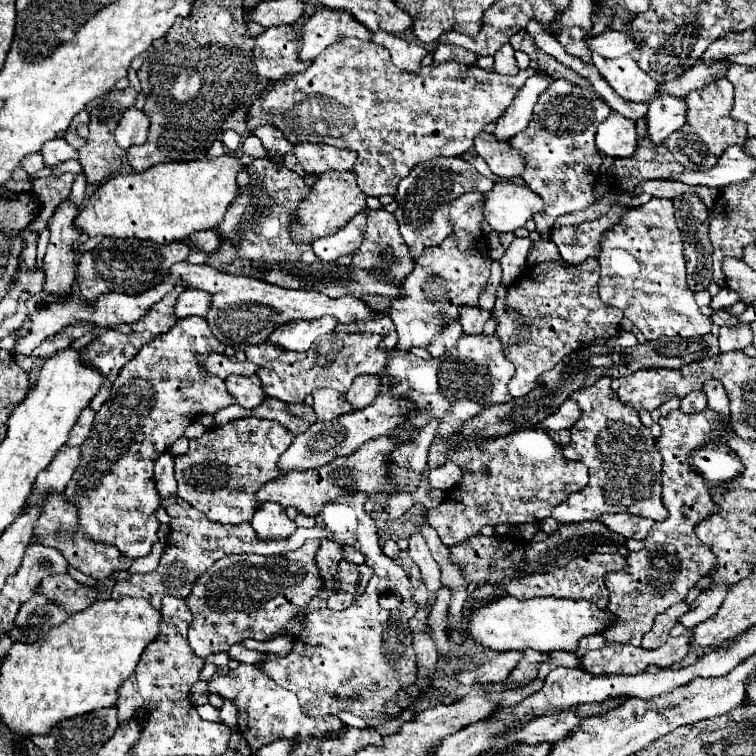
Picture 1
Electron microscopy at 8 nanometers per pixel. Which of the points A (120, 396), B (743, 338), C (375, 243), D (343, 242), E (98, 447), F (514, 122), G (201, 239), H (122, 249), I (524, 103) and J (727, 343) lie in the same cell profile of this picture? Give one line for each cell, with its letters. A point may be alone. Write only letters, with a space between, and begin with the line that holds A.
A E
B J
C
D
F I
G
H

